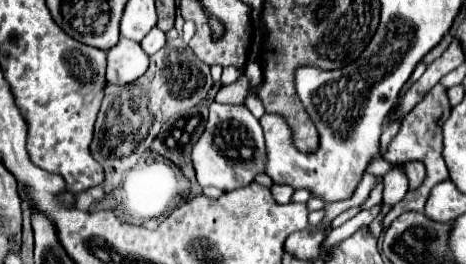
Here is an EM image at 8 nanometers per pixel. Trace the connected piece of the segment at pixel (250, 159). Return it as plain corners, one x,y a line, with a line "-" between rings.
211,103
207,127
201,139
195,143
191,159
201,187
211,185
221,191
233,191
243,185
249,185
257,173
263,173
265,165
263,129
245,105

